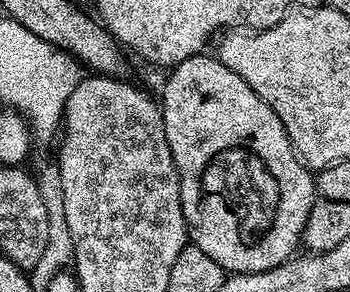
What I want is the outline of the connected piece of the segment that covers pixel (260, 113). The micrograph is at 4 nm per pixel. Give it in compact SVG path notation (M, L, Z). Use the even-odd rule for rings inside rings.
M202 52L191 56L172 67L168 74L169 79L166 80L161 94L159 93L159 105L163 116L163 128L167 132L167 144L171 148L171 156L175 160L181 181L181 207L185 217L188 241L194 246L203 248L203 252L207 252L207 256L211 256L211 260L215 260L215 264L222 266L229 274L267 272L283 264L288 258L294 257L302 245L305 225L316 198L316 181L309 167L294 154L293 145L287 136L287 128L283 128L283 120L275 116L271 104L267 104L267 100L259 97L251 88L251 84L243 80L243 76L235 76L235 72L231 72L231 68L227 68L227 64L223 64L220 58L212 53Z

